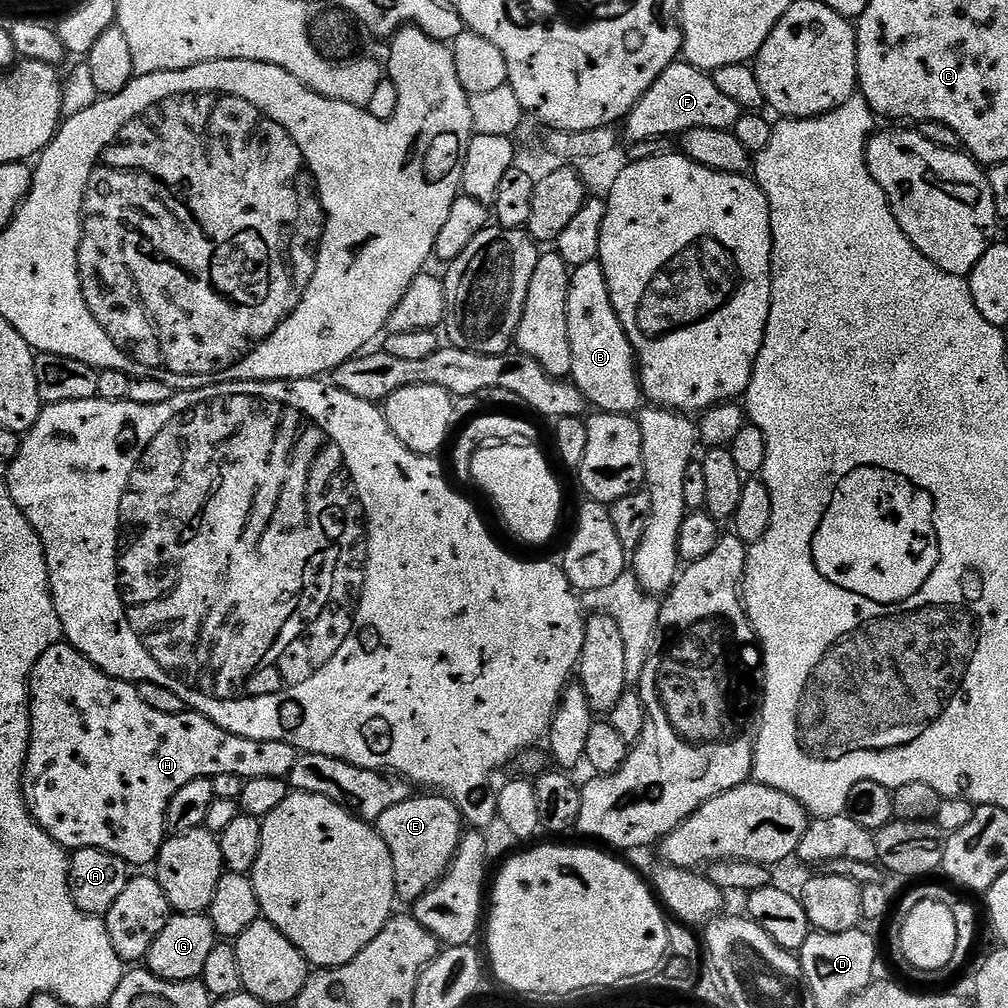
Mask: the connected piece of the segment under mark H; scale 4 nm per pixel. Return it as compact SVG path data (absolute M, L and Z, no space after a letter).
M67 642L50 646L50 650L46 650L42 658L38 658L34 670L28 675L28 713L32 723L32 737L28 747L28 757L24 763L23 783L28 813L44 827L50 838L54 838L54 842L58 842L66 850L77 848L106 850L125 860L129 866L155 865L156 859L160 857L160 847L164 845L168 832L166 810L170 806L170 798L174 798L174 794L178 794L178 790L182 790L186 782L194 782L198 778L211 778L218 774L234 774L241 776L244 781L254 778L288 778L292 775L298 755L296 748L286 742L254 742L250 738L238 738L234 734L226 734L222 726L214 726L214 722L191 710L185 710L182 714L162 714L158 710L153 710L150 706L146 706L146 702L142 702L142 694L137 685L107 676L103 670L95 668L82 653Z

